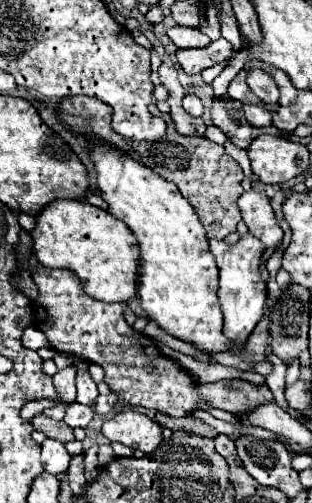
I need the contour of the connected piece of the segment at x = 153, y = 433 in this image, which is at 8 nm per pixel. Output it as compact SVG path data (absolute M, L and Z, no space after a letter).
M123 409L103 423L103 435L109 441L119 441L129 449L153 453L163 441L161 427L157 421L135 409Z

